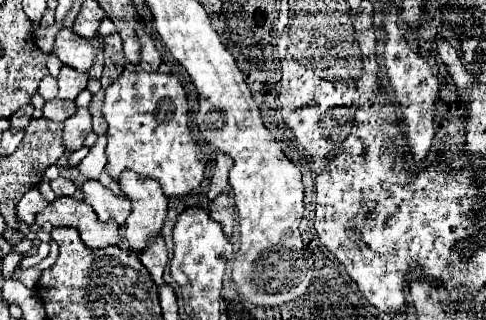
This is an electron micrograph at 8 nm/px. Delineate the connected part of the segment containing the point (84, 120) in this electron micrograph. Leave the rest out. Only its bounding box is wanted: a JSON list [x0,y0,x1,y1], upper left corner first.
[64,107,92,151]

